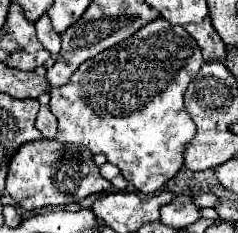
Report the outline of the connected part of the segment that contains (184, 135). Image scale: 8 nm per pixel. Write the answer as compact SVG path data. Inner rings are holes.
M160 17L150 21L124 43L118 43L94 59L84 61L66 85L50 89L50 109L58 117L56 139L64 145L84 147L94 155L106 155L106 159L120 169L124 179L144 195L160 191L160 187L182 169L182 153L196 135L196 125L184 107L184 93L202 63L198 43L182 25L172 25Z

